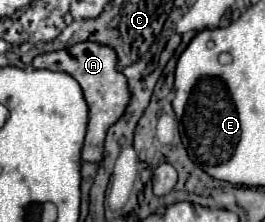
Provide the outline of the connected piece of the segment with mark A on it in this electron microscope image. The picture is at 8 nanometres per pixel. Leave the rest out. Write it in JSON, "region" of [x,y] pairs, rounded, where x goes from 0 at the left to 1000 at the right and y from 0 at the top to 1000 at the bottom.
{"region":[[[317,185],[317,194],[287,194],[257,221],[143,248],[143,257],[128,257],[121,302],[242,320],[302,374],[302,392],[317,410],[317,446],[332,464],[332,590],[325,590],[325,626],[317,626],[317,662],[309,662],[309,716],[340,725],[340,734],[370,734],[385,716],[400,590],[423,554],[438,554],[460,527],[460,509],[483,473],[483,446],[491,446],[475,347],[438,302],[438,239],[400,203]]]}

